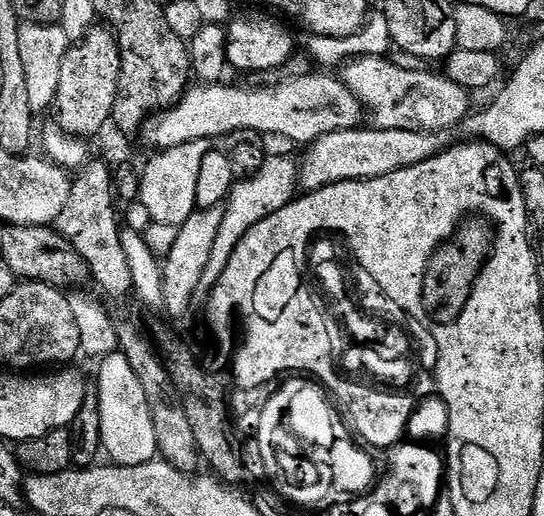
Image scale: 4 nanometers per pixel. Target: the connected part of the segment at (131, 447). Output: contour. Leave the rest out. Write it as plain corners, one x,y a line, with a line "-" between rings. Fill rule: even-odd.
121,353
104,355
99,367
99,431
102,435
101,447
111,454
110,462
120,467
132,467
152,462
159,450
154,419
151,416
152,404
149,402
141,381
133,373
129,361

